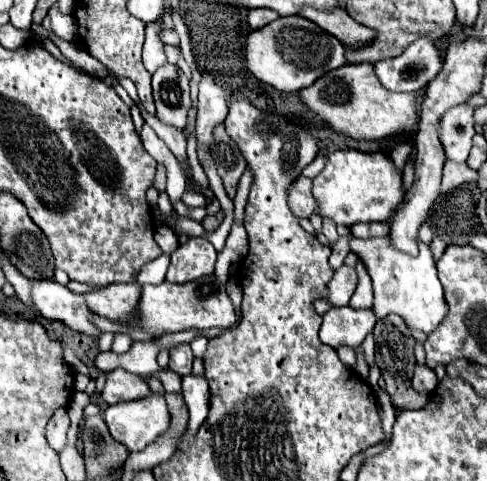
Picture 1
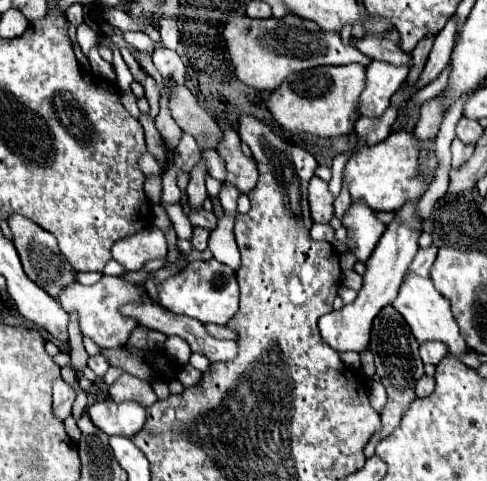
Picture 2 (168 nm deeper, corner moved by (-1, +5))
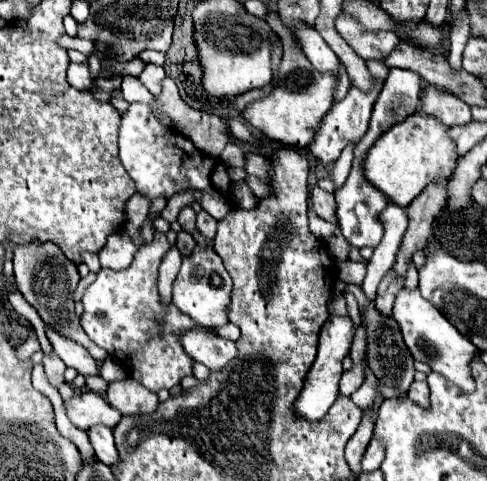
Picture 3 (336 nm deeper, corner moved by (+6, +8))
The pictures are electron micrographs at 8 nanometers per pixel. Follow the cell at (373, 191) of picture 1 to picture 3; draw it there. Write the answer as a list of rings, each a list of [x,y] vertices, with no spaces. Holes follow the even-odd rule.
[[[416,112],[404,122],[392,126],[372,144],[372,148],[366,152],[362,170],[364,178],[374,188],[384,192],[390,202],[406,208],[434,178],[450,176],[456,168],[456,160],[456,144],[448,138],[448,128],[434,116]]]

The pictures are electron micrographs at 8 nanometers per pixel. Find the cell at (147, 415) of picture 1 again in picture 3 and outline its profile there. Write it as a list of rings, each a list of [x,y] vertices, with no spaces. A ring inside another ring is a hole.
[[[90,390],[76,394],[70,402],[64,402],[64,406],[72,424],[76,424],[82,430],[92,428],[96,424],[114,428],[122,420],[122,414],[116,412],[116,408],[112,408],[98,392]]]

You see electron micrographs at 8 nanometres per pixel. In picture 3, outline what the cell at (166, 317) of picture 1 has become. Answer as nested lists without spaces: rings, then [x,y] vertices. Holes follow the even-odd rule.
[[[196,244],[192,254],[182,258],[180,272],[174,280],[172,304],[180,312],[184,312],[192,320],[196,320],[196,324],[200,324],[204,328],[216,328],[216,326],[224,326],[228,322],[226,308],[230,304],[230,292],[232,292],[232,280],[222,264],[222,258],[212,248]]]

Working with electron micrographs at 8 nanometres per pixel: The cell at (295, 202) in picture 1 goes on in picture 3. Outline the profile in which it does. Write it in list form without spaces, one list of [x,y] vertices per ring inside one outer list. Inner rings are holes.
[[[318,186],[310,190],[310,200],[312,200],[312,210],[324,218],[326,222],[336,222],[336,202],[332,192],[324,192]]]

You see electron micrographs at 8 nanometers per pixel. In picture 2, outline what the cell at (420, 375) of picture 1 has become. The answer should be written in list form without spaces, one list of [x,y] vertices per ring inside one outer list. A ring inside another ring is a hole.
[[[421,377],[419,381],[417,381],[417,397],[427,397],[427,395],[431,395],[433,393],[433,389],[435,389],[435,379],[431,379],[431,377]]]

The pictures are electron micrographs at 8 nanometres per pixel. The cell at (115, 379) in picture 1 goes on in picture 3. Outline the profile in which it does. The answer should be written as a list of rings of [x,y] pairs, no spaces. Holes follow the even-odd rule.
[[[132,378],[110,382],[106,398],[122,414],[148,414],[158,406],[158,396]]]

